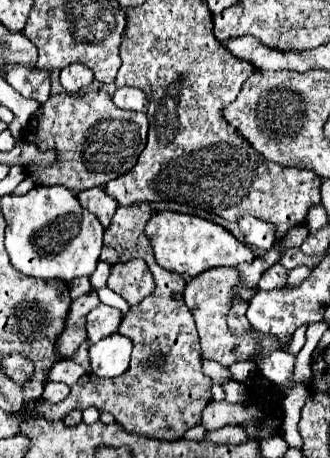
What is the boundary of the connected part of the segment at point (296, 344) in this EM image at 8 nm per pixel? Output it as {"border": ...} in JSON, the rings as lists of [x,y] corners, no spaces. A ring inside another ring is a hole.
{"border":[[[304,324],[294,332],[288,352],[291,352],[292,354],[299,353],[299,351],[305,344],[303,342],[306,338],[306,330],[308,326],[308,324]]]}

